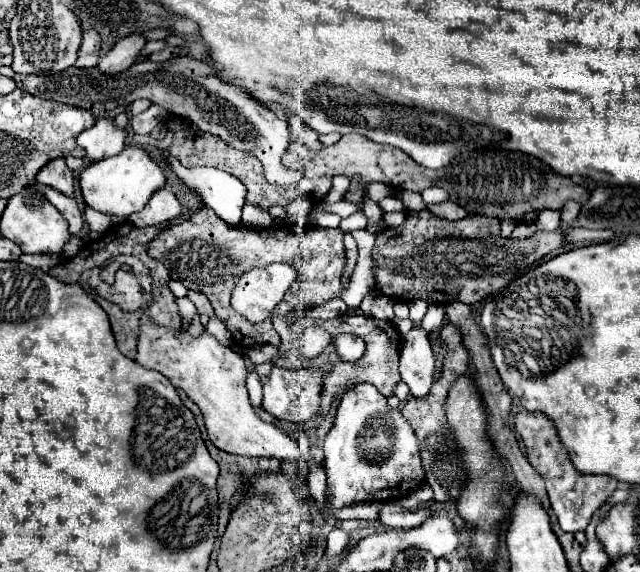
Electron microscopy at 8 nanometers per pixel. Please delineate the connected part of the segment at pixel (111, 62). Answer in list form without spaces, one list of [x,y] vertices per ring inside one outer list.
[[[133,34],[133,36],[127,36],[123,40],[119,40],[97,64],[97,70],[101,74],[107,74],[107,76],[113,76],[113,74],[119,74],[121,70],[129,68],[133,64],[133,60],[137,58],[137,54],[141,52],[145,44],[145,38],[139,36],[139,34]]]

